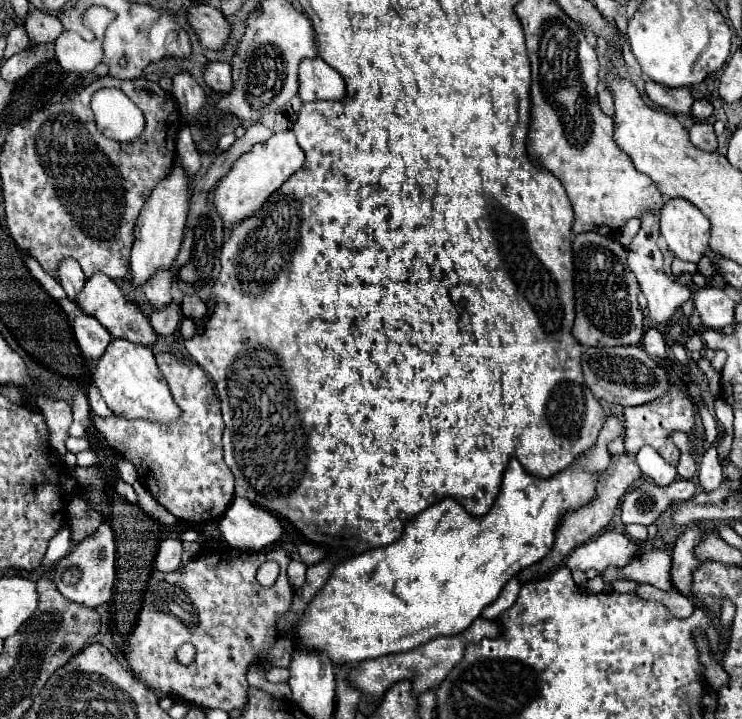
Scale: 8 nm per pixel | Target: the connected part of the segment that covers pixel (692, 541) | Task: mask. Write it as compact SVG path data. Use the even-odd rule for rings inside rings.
M702 521L690 529L686 529L672 551L672 585L678 593L682 593L688 599L694 599L692 593L692 575L702 563L696 557L696 547L706 539L708 533L718 533L718 527L714 521Z

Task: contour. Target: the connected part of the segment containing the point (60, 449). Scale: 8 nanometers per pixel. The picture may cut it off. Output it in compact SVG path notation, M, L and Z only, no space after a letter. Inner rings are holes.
M34 395L32 397L38 409L44 413L44 419L50 429L50 445L58 455L66 455L66 439L68 429L72 425L72 409L66 401L48 397L48 395Z

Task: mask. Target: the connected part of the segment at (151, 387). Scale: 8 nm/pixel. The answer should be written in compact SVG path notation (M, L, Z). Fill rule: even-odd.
M112 339L106 353L96 363L94 385L100 391L100 397L106 401L110 411L116 417L124 419L146 419L156 423L172 423L178 421L182 411L174 403L168 383L156 365L154 353L138 343L130 343L126 339Z

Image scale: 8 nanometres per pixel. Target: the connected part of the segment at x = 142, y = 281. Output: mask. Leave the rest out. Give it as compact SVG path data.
M176 163L172 173L156 185L152 195L144 203L140 217L136 219L134 247L132 247L132 257L130 257L130 271L132 271L130 285L134 289L144 287L150 281L150 277L158 273L160 269L172 267L176 253L180 249L180 243L182 243L186 215L188 215L188 179L180 163Z

